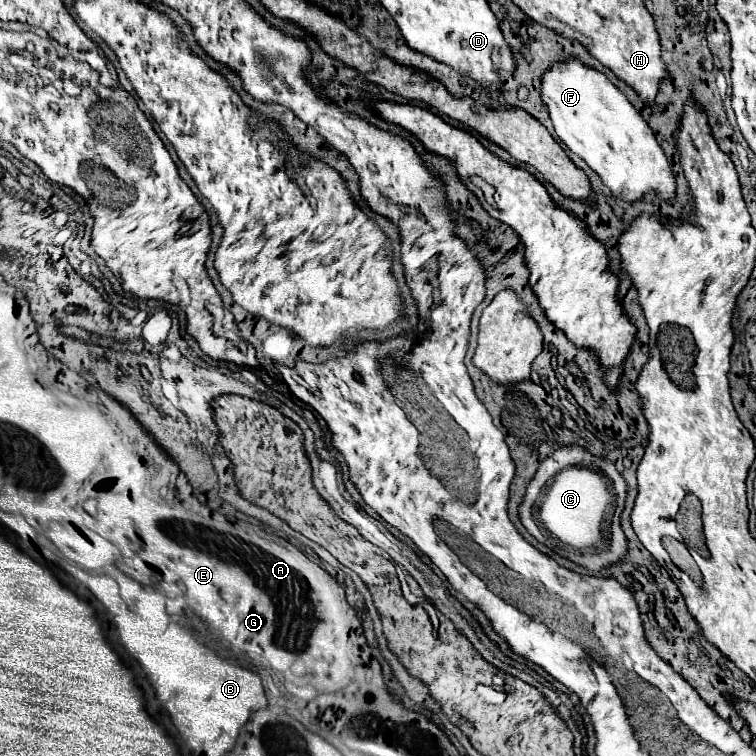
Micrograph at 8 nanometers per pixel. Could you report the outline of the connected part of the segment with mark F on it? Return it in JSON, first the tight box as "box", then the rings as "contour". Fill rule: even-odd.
{"box":[542,59,676,203],"contour":[[[578,59],[556,63],[544,73],[542,99],[560,141],[598,173],[612,195],[630,203],[646,195],[656,195],[662,201],[676,197],[672,167],[652,129],[606,75],[586,67]]]}

